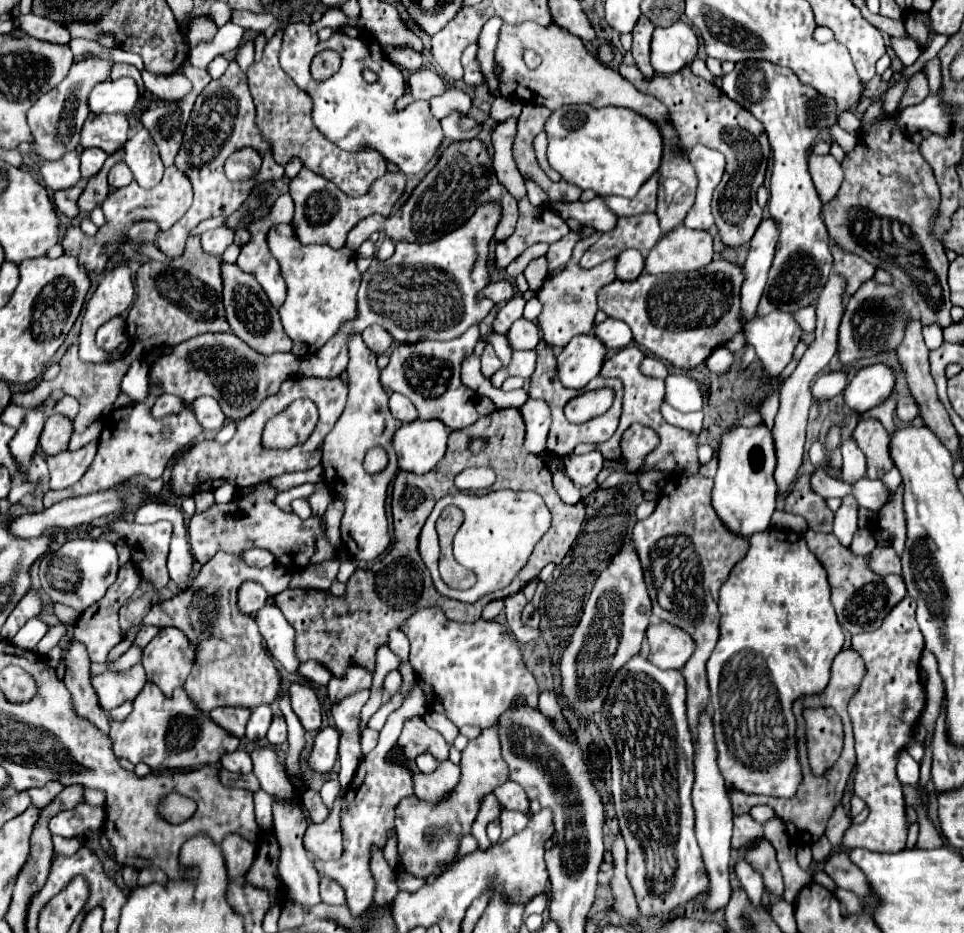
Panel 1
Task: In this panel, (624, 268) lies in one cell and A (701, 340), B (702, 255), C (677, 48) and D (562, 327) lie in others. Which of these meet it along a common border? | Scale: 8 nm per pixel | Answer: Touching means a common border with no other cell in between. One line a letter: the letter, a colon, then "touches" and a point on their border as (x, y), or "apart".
A: touches (628, 280)
B: touches (644, 263)
C: apart
D: touches (614, 269)

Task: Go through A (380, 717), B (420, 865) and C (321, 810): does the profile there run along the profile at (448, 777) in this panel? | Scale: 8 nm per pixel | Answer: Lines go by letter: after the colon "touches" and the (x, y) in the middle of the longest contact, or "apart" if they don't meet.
A: apart
B: touches (444, 796)
C: apart

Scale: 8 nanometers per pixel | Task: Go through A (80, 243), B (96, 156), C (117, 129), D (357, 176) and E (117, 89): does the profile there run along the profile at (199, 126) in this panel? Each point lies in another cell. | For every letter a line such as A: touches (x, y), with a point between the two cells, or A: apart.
A: touches (192, 198)
B: apart
C: apart
D: touches (256, 124)
E: apart

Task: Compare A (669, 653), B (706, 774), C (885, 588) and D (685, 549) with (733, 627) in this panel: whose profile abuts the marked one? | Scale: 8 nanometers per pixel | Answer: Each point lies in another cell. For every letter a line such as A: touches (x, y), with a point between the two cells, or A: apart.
A: apart
B: touches (716, 752)
C: touches (827, 580)
D: touches (719, 623)

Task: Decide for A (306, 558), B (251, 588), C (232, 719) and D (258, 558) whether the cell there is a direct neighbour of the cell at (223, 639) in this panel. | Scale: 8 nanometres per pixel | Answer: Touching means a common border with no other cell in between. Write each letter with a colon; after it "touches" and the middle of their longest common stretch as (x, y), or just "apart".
A: touches (222, 551)
B: touches (239, 589)
C: touches (230, 705)
D: touches (255, 566)

